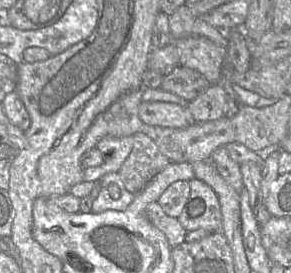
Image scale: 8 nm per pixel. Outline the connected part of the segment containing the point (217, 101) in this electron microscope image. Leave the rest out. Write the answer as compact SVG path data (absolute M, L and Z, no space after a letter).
M221 84L210 86L197 98L188 102L186 109L193 123L204 123L225 116L228 94Z

